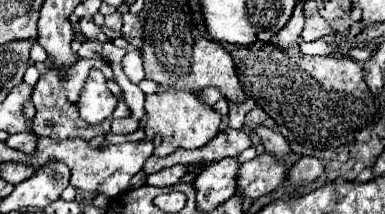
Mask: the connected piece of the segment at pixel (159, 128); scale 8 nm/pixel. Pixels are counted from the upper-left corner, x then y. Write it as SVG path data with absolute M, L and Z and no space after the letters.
M162 89L156 95L146 95L144 109L148 115L148 121L144 125L146 139L150 141L156 141L156 137L160 139L158 147L154 147L154 155L158 157L166 157L174 153L178 147L200 149L218 135L220 115L212 107L204 105L198 99L198 95L188 95L188 91L164 91Z

